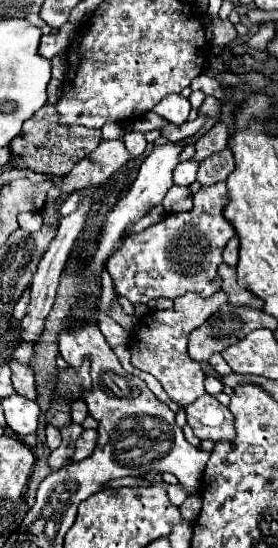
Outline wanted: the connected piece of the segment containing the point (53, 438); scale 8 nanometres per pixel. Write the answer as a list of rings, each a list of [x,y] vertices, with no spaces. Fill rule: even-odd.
[[[48,425],[48,427],[46,427],[46,443],[48,443],[50,449],[60,447],[62,435],[60,435],[60,429],[58,429],[58,427],[54,427],[54,425]]]

